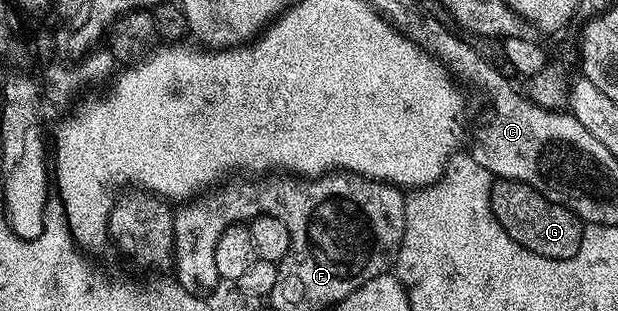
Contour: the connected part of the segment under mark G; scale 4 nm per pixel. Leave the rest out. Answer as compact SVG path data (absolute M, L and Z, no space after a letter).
M494 180L491 193L493 213L513 239L544 257L574 257L585 234L583 222L570 209L547 199L522 181Z

